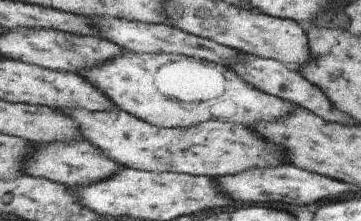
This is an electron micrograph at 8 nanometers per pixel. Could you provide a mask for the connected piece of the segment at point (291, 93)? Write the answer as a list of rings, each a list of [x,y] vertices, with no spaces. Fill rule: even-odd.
[[[246,53],[241,57],[241,63],[233,63],[230,68],[233,69],[233,71],[237,71],[243,79],[247,79],[254,87],[259,88],[263,92],[268,92],[269,95],[287,100],[295,106],[306,108],[325,121],[345,125],[345,123],[341,123],[341,117],[343,117],[343,115],[341,115],[339,111],[335,111],[335,107],[329,105],[329,101],[325,99],[325,95],[323,95],[317,87],[309,85],[309,83],[301,77],[301,73],[293,69],[293,67],[283,65],[272,59],[255,57],[253,54]]]

